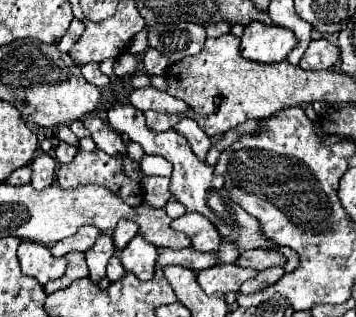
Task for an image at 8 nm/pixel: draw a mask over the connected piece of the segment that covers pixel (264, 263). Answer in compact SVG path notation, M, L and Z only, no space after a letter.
M248 250L238 256L236 264L238 266L248 266L254 270L266 270L270 266L284 266L284 256L274 252L274 250Z

